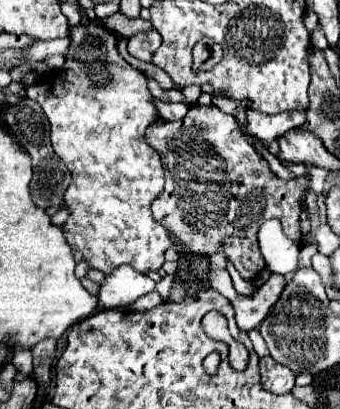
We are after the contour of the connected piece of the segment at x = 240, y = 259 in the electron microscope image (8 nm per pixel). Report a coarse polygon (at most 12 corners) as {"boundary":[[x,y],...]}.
{"boundary":[[192,104],[148,144],[166,188],[154,218],[244,280],[280,220],[300,242],[306,178],[288,182],[232,114]]}

